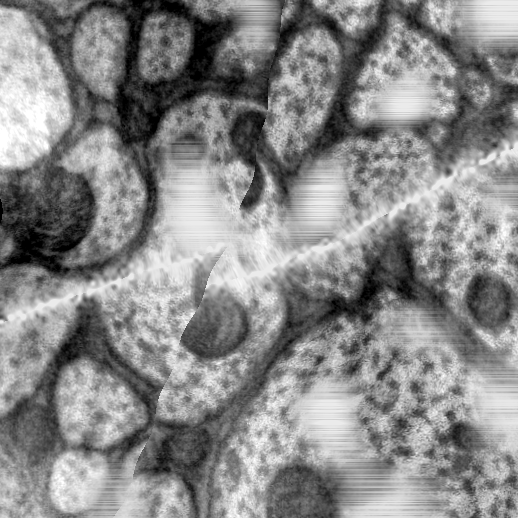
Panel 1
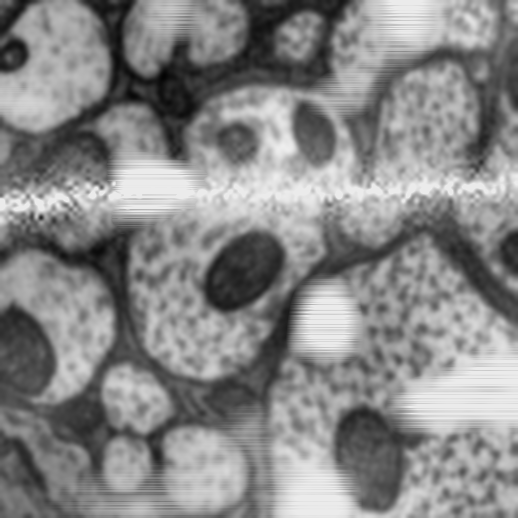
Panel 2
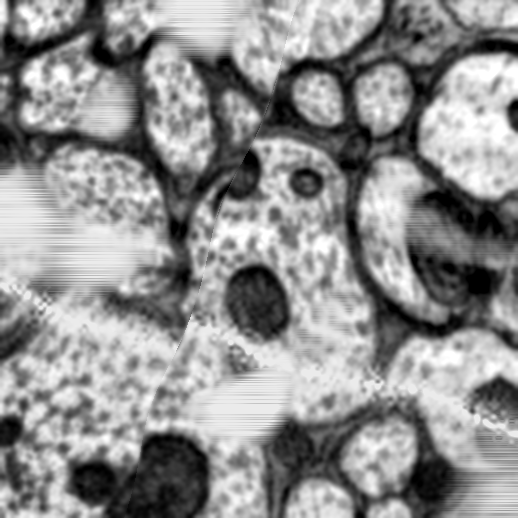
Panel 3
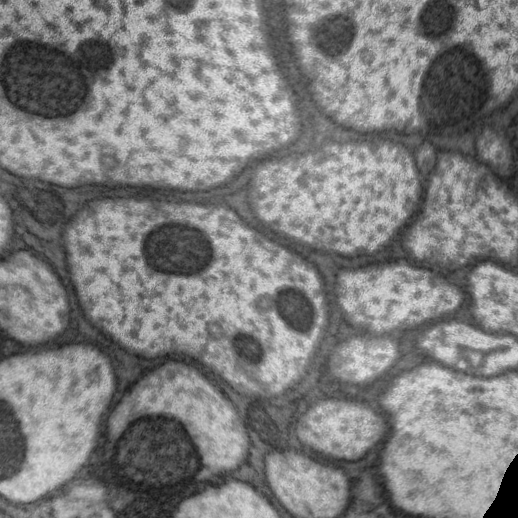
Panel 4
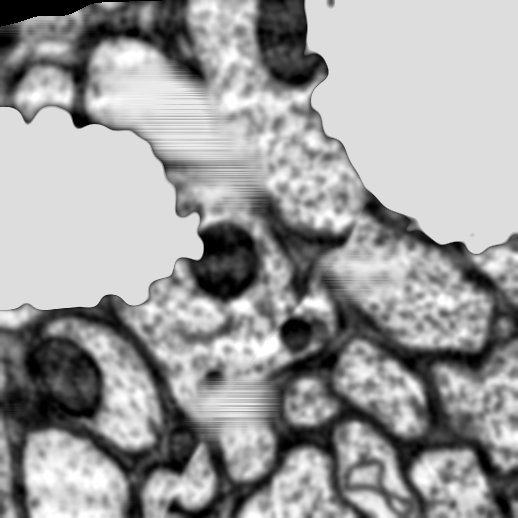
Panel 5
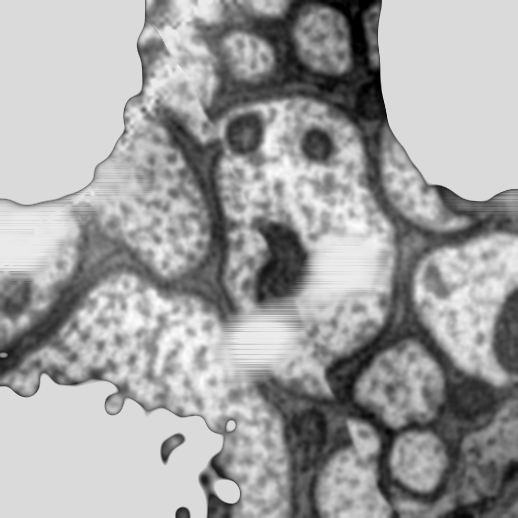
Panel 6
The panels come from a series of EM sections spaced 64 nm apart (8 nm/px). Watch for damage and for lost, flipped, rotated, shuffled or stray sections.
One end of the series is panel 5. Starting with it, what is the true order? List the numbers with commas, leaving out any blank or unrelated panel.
5, 6, 4, 2, 3, 1

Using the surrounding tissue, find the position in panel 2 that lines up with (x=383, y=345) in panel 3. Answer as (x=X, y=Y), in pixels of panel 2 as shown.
(x=121, y=290)

